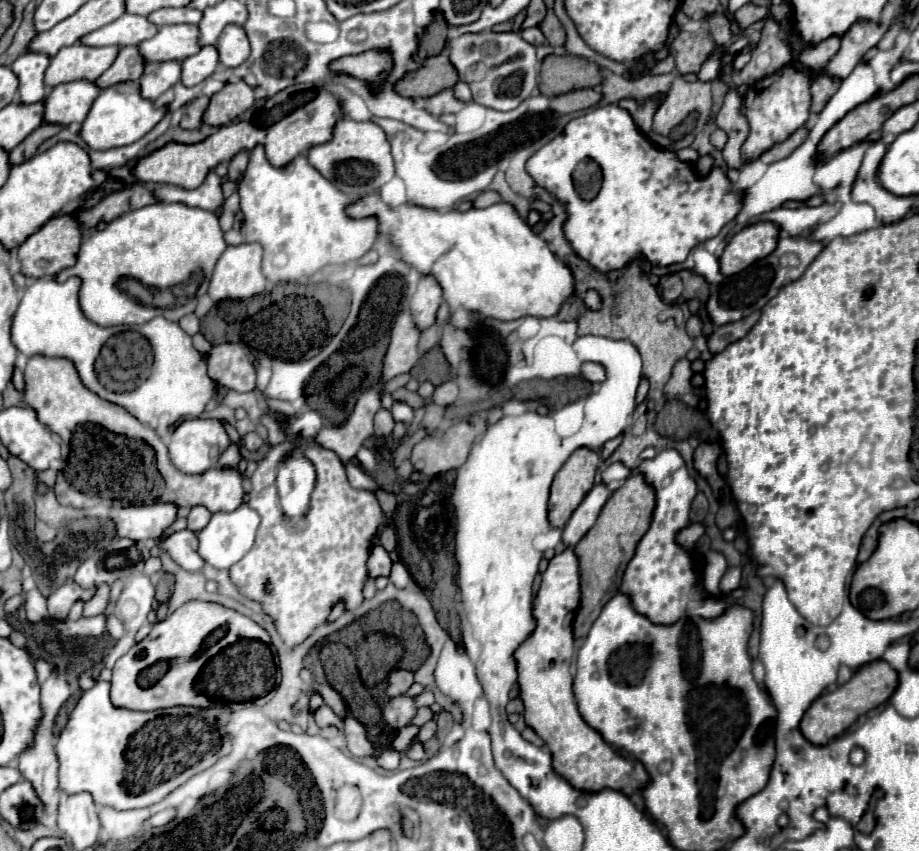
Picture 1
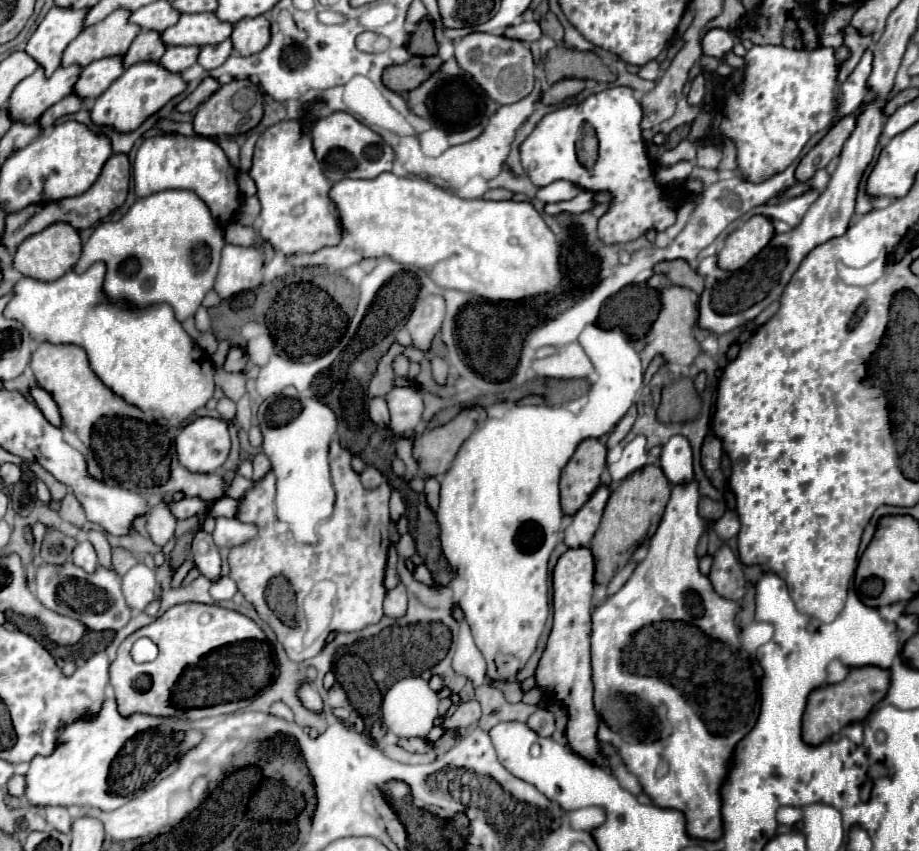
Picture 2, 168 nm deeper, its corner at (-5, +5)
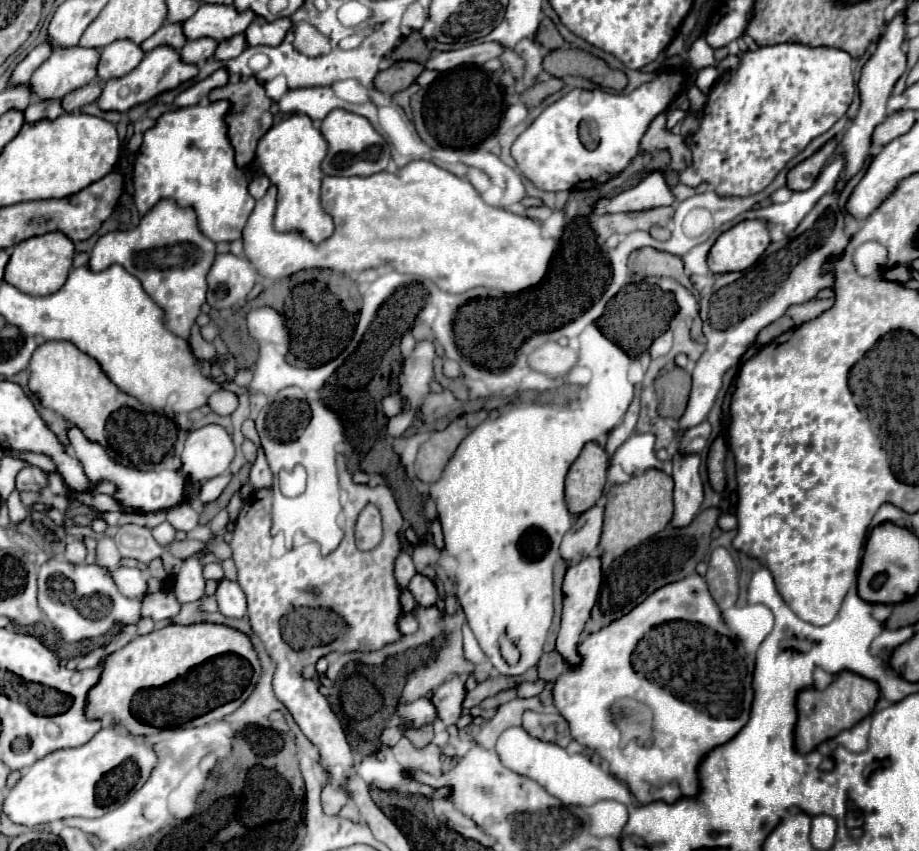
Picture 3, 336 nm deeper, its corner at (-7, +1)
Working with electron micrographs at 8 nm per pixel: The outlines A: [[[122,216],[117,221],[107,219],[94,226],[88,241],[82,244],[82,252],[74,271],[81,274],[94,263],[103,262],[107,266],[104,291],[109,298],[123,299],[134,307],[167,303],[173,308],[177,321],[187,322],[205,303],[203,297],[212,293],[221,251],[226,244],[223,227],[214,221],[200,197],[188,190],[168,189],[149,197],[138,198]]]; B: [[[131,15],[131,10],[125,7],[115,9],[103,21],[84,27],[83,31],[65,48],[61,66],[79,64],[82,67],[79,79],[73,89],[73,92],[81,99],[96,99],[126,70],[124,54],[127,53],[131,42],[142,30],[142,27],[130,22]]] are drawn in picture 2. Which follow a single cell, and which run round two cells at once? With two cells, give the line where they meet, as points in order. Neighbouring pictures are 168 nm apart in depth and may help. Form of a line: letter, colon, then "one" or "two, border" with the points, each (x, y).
A: one
B: two, border (123, 55), (112, 54), (110, 56), (102, 56), (82, 67)

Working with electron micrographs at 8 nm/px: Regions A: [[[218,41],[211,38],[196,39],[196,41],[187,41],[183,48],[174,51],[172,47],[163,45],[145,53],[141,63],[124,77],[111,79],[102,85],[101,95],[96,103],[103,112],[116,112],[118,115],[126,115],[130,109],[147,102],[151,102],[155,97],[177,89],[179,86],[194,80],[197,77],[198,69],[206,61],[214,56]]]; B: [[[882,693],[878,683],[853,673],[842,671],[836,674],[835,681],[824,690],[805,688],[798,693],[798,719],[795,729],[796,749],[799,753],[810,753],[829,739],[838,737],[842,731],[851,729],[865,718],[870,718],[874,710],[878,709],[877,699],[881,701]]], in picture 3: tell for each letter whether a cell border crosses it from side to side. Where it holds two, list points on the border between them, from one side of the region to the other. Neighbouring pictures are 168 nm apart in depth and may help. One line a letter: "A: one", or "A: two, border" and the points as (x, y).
A: two, border (178, 51), (178, 55), (185, 62), (194, 64), (198, 68)
B: one

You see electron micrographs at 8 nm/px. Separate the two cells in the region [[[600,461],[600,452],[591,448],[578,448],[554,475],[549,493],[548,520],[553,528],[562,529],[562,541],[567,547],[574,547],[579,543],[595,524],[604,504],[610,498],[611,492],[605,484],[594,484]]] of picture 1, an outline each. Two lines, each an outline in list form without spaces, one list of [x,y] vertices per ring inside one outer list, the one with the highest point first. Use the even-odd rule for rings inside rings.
[[[578,448],[554,475],[548,503],[548,520],[553,528],[563,529],[588,491],[595,486],[594,476],[600,461],[600,452]]]
[[[603,483],[595,484],[588,491],[582,503],[574,510],[572,517],[562,529],[562,541],[567,547],[574,547],[592,528],[610,495],[610,490]]]

